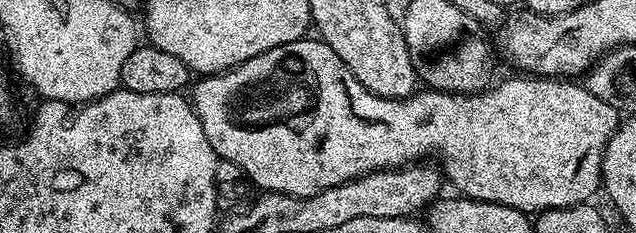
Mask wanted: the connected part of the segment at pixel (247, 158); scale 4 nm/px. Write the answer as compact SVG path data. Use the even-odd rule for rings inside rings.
M306 37L291 41L287 45L279 45L267 53L259 53L259 57L251 57L238 67L231 68L230 71L198 78L191 87L191 92L193 91L191 102L193 110L196 111L203 125L203 133L207 133L207 141L211 141L218 157L227 161L235 161L235 165L243 169L245 178L250 184L254 188L261 187L257 189L265 193L274 191L280 195L311 197L315 193L323 193L323 189L331 189L340 183L360 179L361 176L369 175L374 171L400 169L406 165L416 164L424 160L426 158L424 155L430 151L431 154L441 158L439 167L444 178L448 182L450 179L461 190L458 192L466 199L507 205L511 209L519 209L526 213L540 213L560 207L576 207L579 203L590 202L594 198L592 195L602 186L601 162L605 156L605 146L609 144L609 138L617 132L619 126L617 108L607 105L607 101L599 101L599 97L595 97L577 81L562 81L557 77L517 78L521 79L505 79L501 84L498 82L486 90L477 92L476 95L450 95L448 91L421 89L410 95L408 99L388 99L379 97L363 85L359 85L355 73L351 73L351 69L343 65L343 61L337 56L335 49L331 49L331 45L321 42L317 37Z

